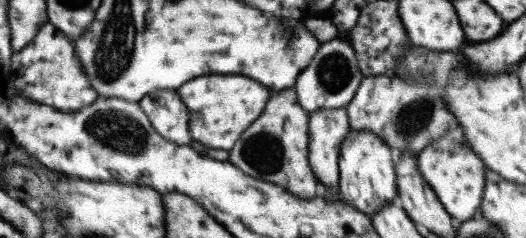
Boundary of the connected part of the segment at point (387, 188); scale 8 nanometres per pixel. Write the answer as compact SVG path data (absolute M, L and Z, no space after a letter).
M350 129L338 154L338 192L345 204L371 217L382 205L397 202L394 154L380 137L365 129Z

